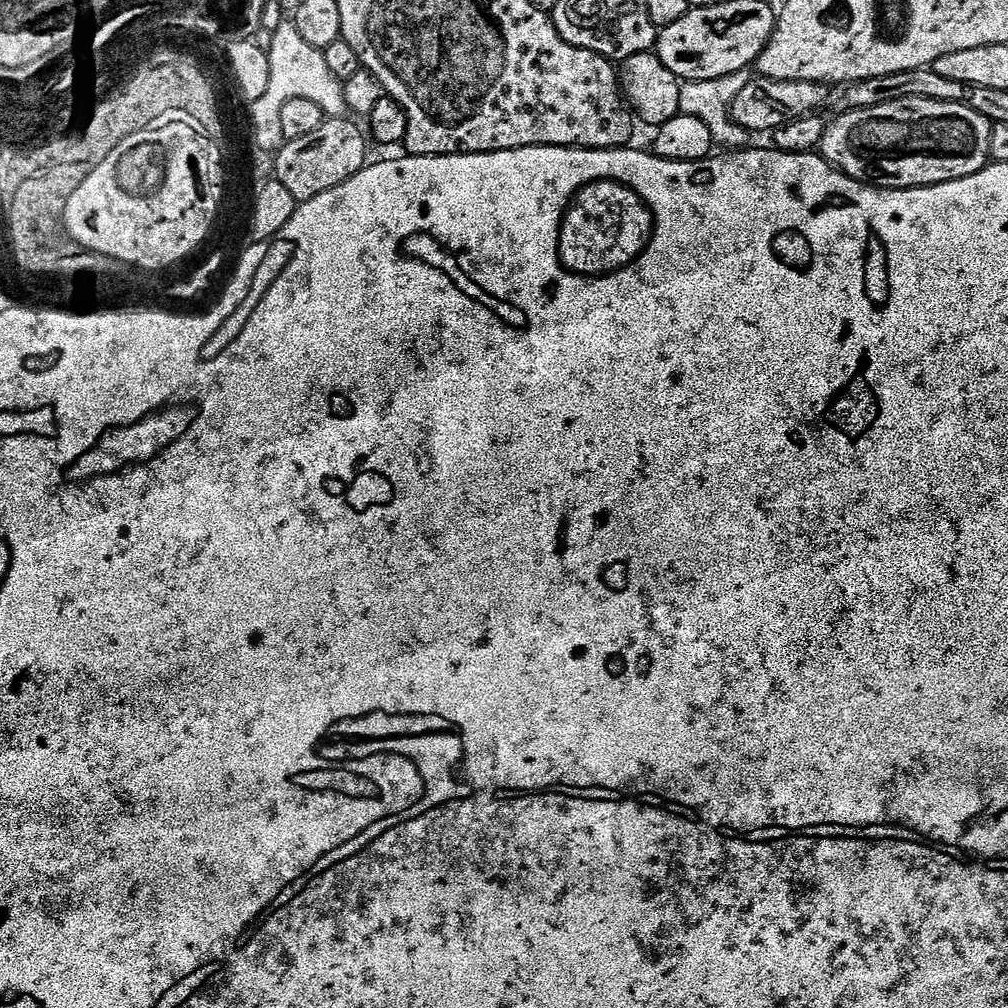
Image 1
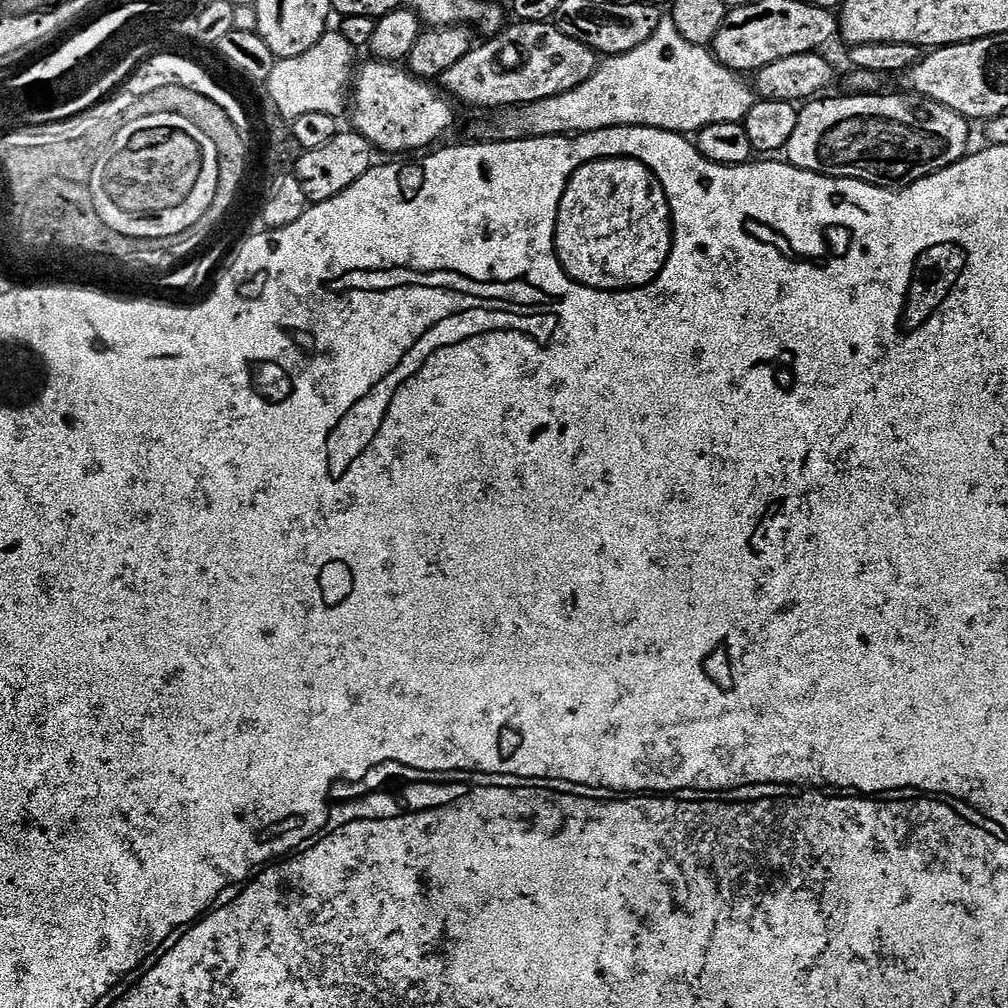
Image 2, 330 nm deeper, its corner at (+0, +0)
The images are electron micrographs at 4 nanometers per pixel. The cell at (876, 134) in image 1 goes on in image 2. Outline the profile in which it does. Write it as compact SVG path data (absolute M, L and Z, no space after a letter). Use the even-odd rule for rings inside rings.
M911 91L896 92L893 96L884 96L885 94L843 94L844 96L836 96L833 100L824 100L828 98L813 98L800 108L798 114L798 126L794 129L794 135L790 137L786 149L787 163L792 164L795 168L801 168L807 172L816 172L820 176L834 176L838 180L861 180L867 184L876 184L880 188L891 188L899 190L908 188L914 182L918 182L922 178L926 178L930 174L940 172L944 168L948 168L951 164L957 164L959 160L963 160L969 155L968 148L968 128L969 121L959 116L954 110L950 110L946 106L942 106L938 102L934 102L925 96L918 96Z

